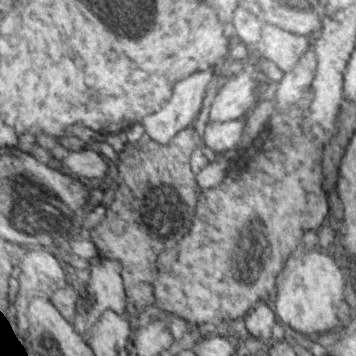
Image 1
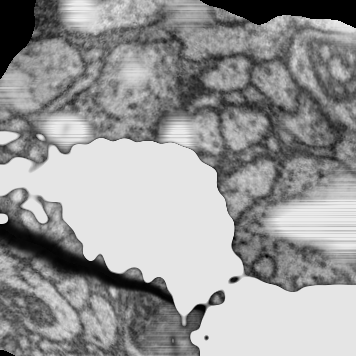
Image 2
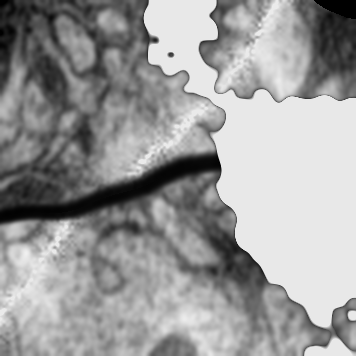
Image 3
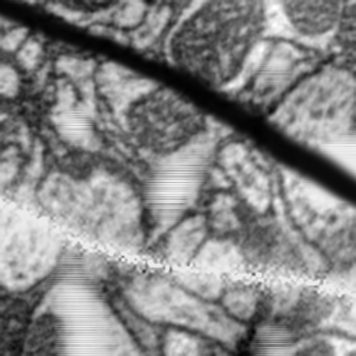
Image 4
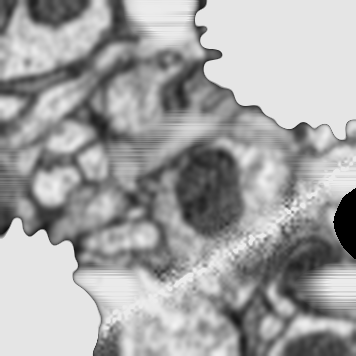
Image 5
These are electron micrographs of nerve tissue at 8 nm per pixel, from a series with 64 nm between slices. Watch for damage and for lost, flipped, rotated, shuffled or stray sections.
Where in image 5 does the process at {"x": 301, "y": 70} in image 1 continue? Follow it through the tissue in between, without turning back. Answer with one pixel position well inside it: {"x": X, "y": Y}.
{"x": 73, "y": 133}

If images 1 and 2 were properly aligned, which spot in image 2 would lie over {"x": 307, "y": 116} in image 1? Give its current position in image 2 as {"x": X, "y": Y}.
{"x": 204, "y": 54}

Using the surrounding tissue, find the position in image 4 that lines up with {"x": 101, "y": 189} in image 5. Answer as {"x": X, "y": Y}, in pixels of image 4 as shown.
{"x": 206, "y": 217}

